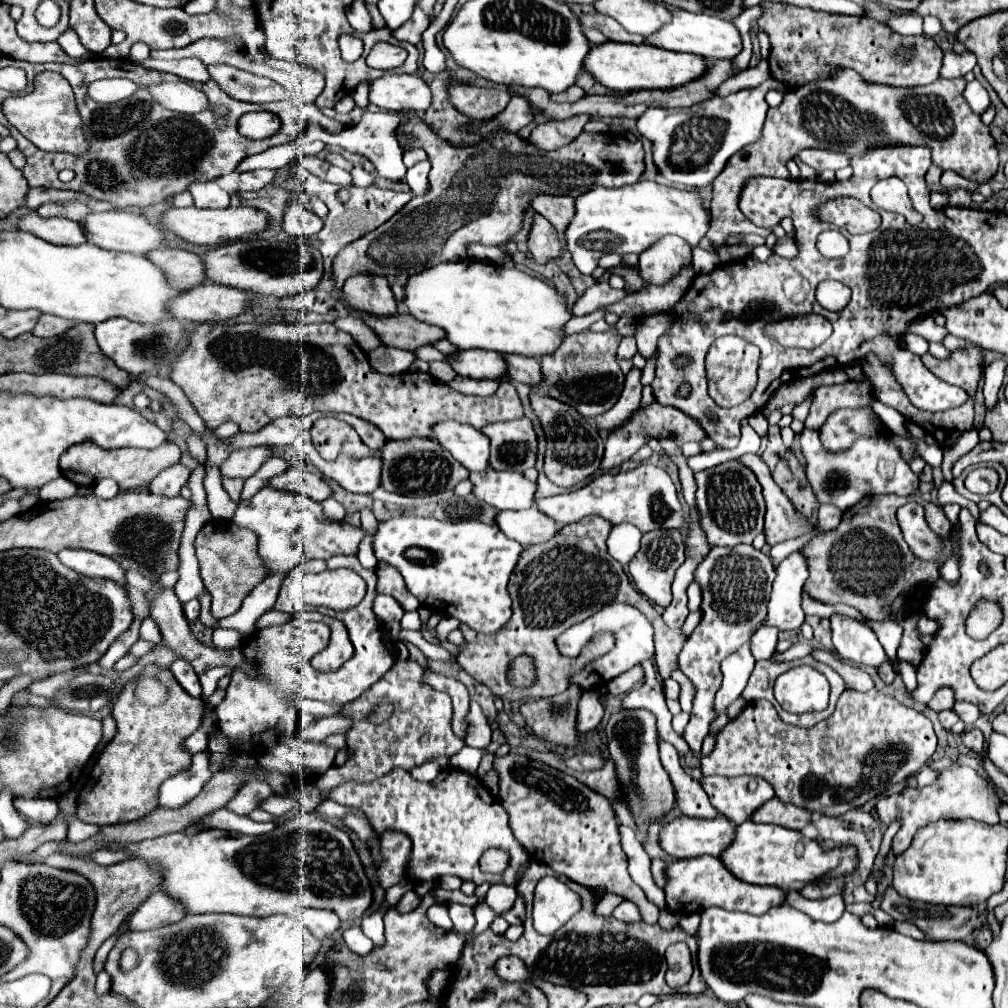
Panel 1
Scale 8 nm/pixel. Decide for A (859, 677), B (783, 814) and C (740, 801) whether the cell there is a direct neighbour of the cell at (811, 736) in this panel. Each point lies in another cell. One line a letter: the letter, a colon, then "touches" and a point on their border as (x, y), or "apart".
A: touches (859, 691)
B: touches (793, 804)
C: touches (747, 775)

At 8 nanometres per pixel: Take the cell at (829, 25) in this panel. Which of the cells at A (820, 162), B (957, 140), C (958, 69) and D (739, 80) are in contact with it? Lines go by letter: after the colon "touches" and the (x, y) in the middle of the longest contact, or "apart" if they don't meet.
A: apart
B: touches (864, 81)
C: touches (940, 63)
D: touches (769, 69)

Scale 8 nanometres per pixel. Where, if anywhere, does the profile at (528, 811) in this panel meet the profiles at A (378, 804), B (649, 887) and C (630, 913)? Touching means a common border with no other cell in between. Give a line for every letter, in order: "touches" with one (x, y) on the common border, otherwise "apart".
A: touches (511, 828)
B: touches (631, 876)
C: touches (633, 903)

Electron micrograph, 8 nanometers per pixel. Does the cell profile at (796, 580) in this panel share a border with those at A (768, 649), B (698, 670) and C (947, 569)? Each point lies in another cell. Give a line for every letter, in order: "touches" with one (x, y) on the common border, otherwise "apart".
A: touches (769, 626)
B: touches (768, 599)
C: apart

